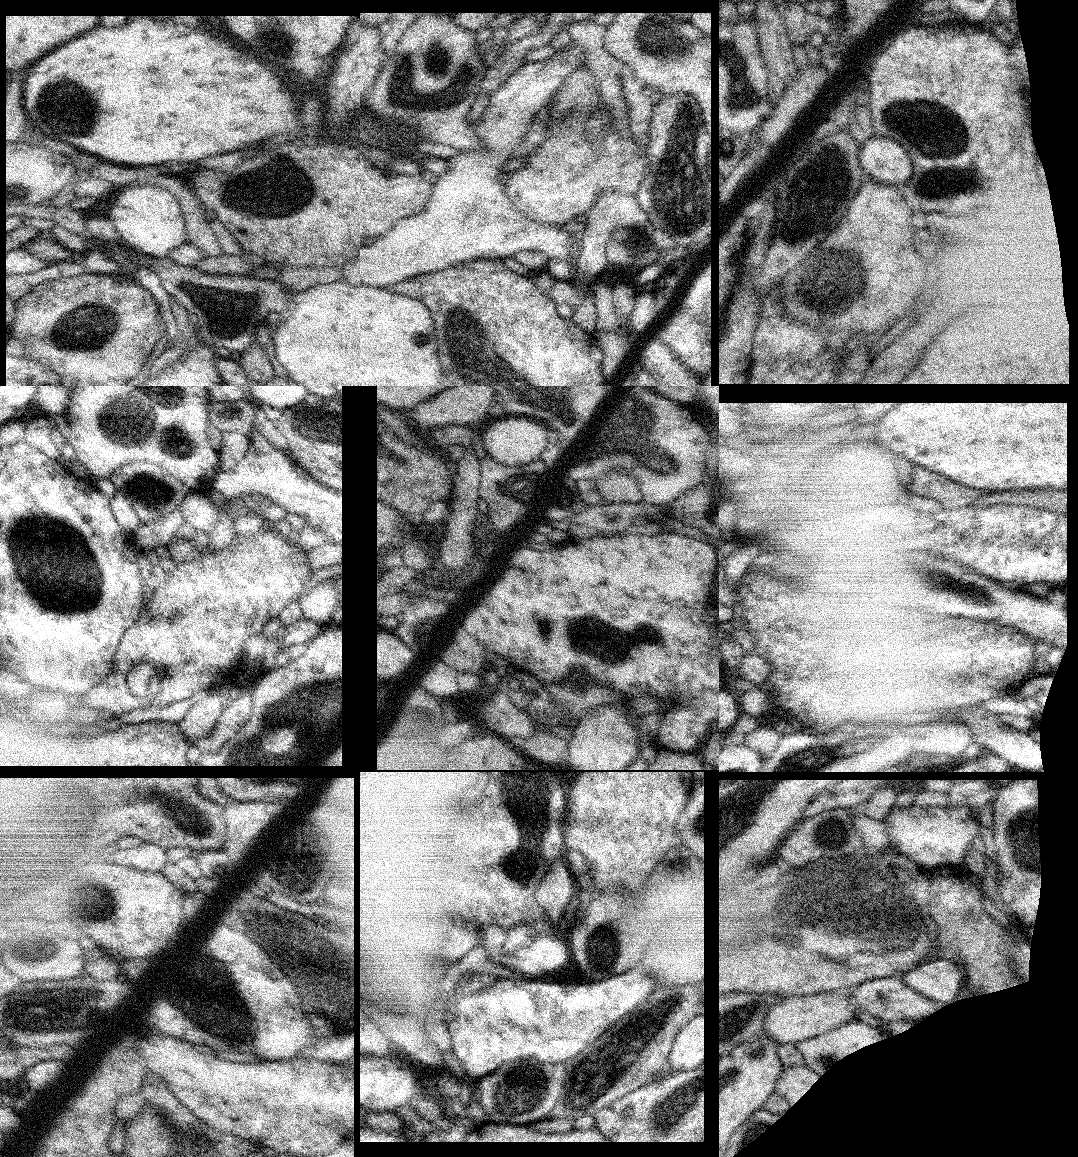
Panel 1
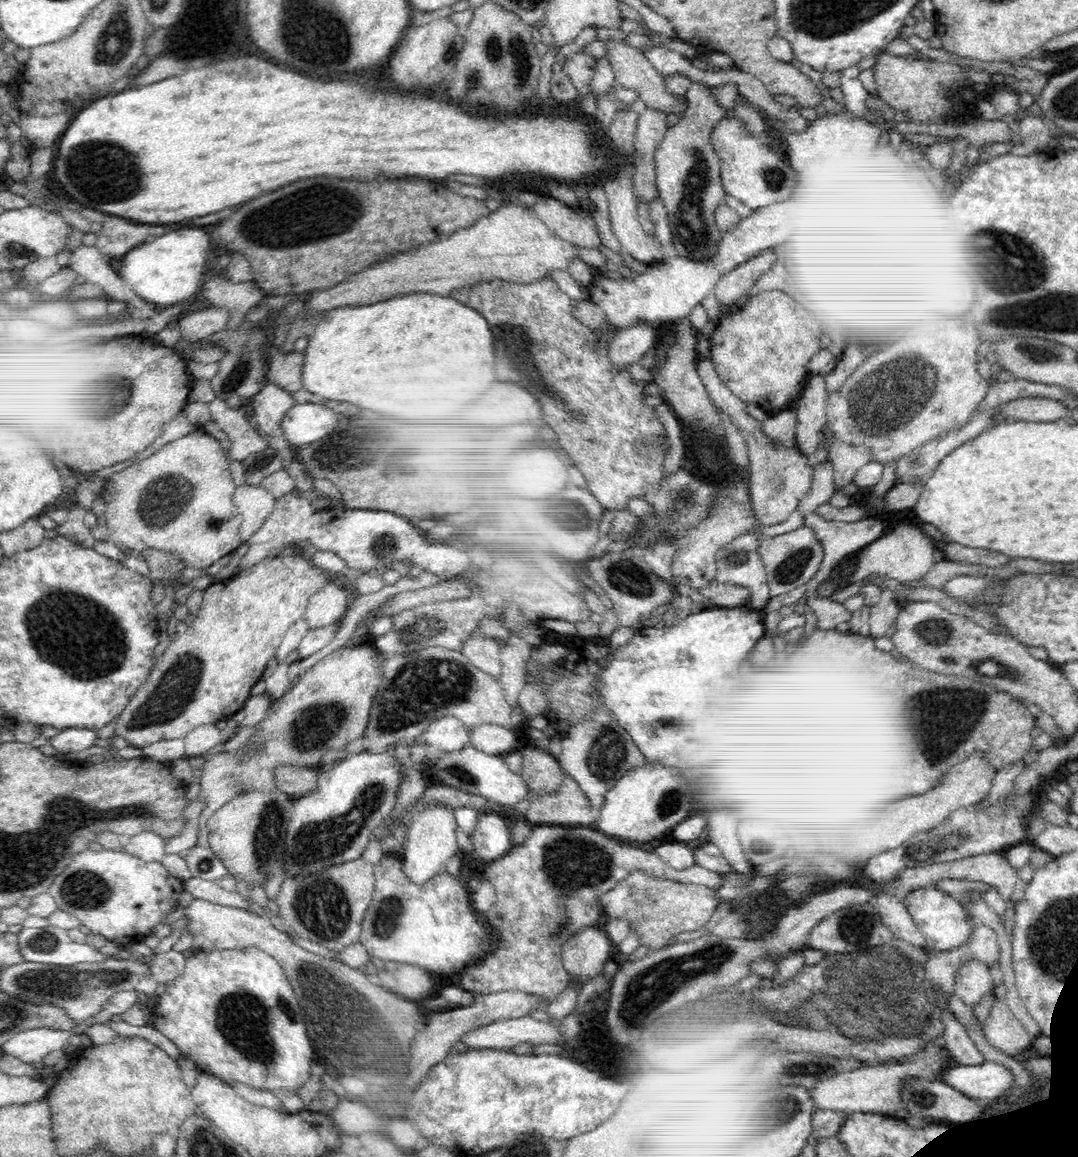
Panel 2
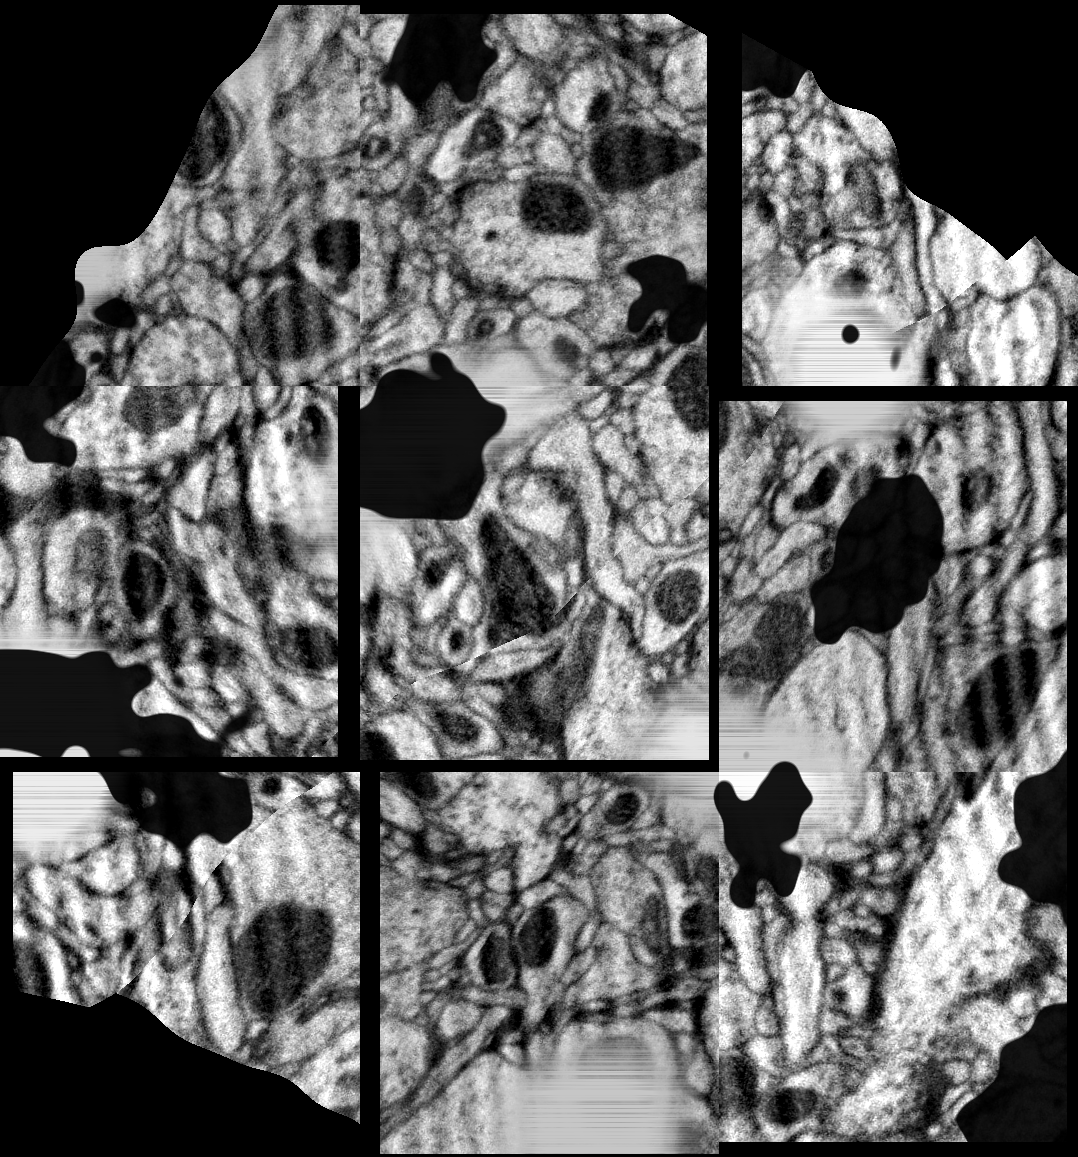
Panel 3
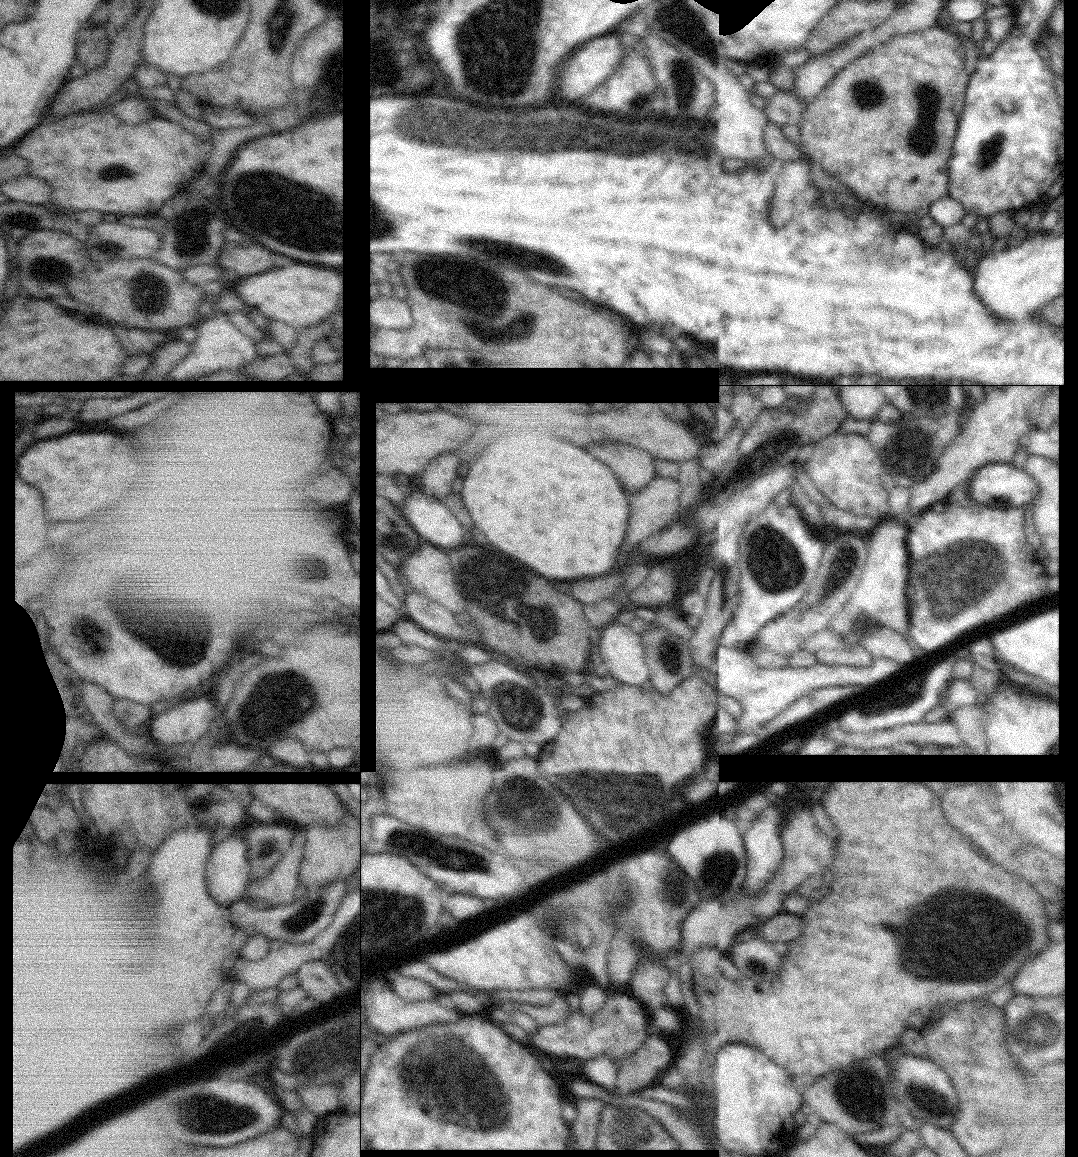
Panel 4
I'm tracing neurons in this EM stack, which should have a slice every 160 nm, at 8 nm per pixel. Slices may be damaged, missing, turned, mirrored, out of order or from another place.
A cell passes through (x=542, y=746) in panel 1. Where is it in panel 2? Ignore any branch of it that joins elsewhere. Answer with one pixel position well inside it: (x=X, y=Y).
(x=571, y=806)

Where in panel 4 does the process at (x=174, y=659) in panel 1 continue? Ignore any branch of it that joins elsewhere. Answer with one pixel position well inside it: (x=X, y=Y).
(x=326, y=690)

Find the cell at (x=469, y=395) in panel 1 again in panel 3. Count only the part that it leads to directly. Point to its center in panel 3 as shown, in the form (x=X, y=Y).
(x=804, y=886)

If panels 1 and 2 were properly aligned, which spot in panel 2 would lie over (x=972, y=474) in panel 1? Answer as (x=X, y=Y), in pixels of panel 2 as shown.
(x=986, y=556)

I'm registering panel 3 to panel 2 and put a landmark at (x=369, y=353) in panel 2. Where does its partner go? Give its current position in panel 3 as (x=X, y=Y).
(x=838, y=681)

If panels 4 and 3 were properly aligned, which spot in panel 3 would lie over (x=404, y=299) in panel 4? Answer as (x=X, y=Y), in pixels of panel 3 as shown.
(x=1012, y=650)

